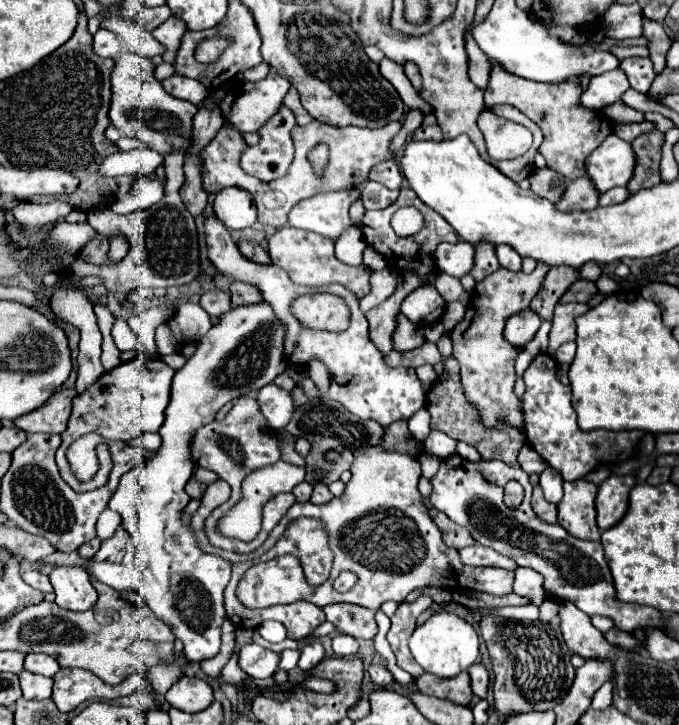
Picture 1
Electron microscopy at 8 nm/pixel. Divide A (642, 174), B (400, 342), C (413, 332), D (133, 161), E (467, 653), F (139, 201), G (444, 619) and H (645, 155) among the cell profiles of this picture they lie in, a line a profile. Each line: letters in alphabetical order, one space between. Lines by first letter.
A H
B C
D
E G
F

